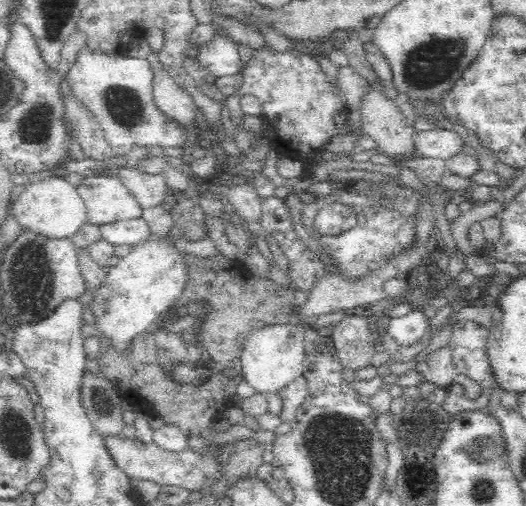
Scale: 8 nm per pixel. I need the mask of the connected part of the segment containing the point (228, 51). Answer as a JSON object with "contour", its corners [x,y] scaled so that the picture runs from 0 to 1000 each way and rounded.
{"contour":[[[405,71],[378,91],[371,117],[409,152],[451,150],[458,132],[451,95],[451,87],[432,81],[426,73]]]}

